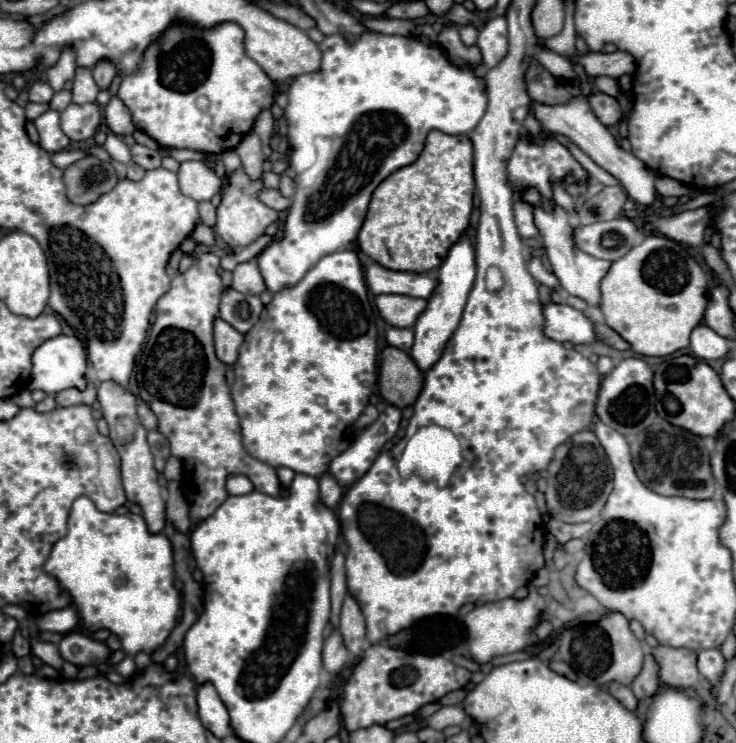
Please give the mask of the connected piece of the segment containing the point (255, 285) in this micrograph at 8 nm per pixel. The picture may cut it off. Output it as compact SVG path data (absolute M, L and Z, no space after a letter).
M256 260L242 262L242 264L238 264L234 268L232 288L236 288L242 294L262 294L266 290L264 278L260 276L260 270L258 270Z

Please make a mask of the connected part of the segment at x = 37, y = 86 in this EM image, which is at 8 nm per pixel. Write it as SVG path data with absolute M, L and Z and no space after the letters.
M34 82L28 94L30 94L30 102L50 102L54 90L46 82Z

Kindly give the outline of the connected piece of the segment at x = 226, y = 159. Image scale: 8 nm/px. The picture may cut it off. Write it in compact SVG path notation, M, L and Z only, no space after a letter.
M234 150L224 152L224 154L222 154L222 162L224 162L224 168L226 168L228 174L232 174L234 170L240 168L240 158L238 158L238 154L236 154Z

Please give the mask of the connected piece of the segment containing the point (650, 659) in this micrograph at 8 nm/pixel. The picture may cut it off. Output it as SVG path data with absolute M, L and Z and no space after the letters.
M646 654L646 656L644 656L642 672L640 672L640 676L636 676L636 680L634 680L632 686L630 686L638 700L650 698L650 696L654 696L654 694L658 692L658 688L660 688L658 670L660 670L660 666L658 666L658 662L654 660L654 656L652 656L652 654Z

